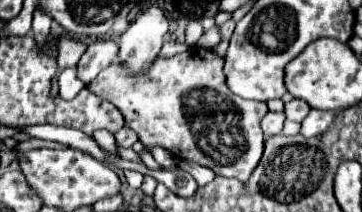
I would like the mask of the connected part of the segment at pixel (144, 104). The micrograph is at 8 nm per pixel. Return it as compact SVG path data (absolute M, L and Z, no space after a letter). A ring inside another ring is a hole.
M194 46L172 58L158 58L138 76L126 74L118 62L112 62L88 84L88 90L122 110L126 126L138 134L144 146L162 146L182 160L214 170L218 176L248 182L264 150L260 120L268 106L230 94L222 66L224 58L214 50Z

